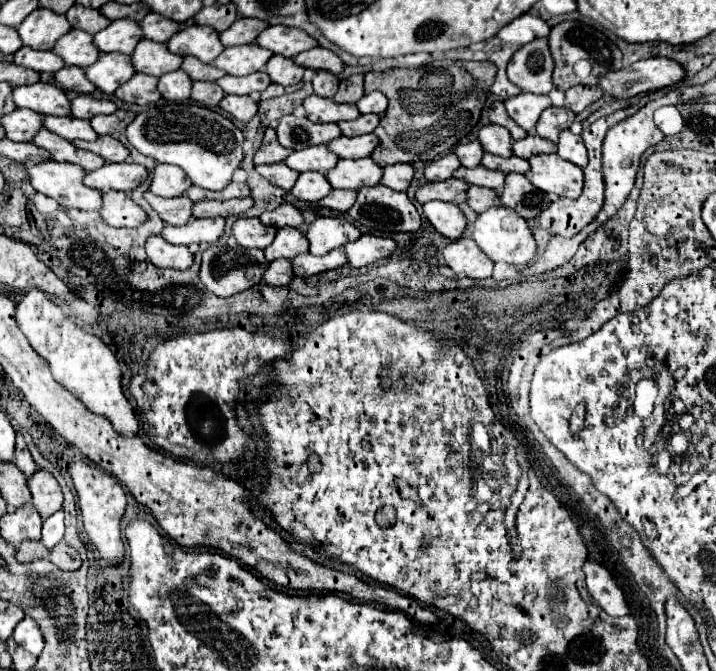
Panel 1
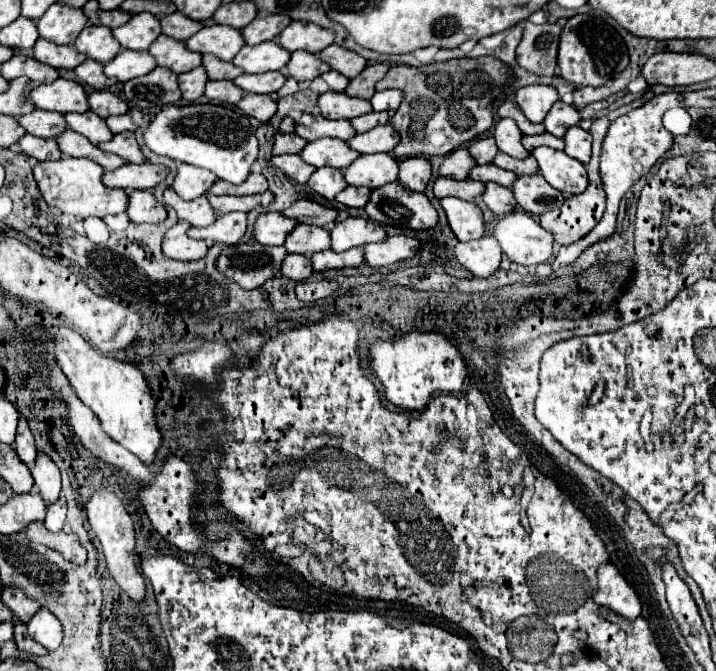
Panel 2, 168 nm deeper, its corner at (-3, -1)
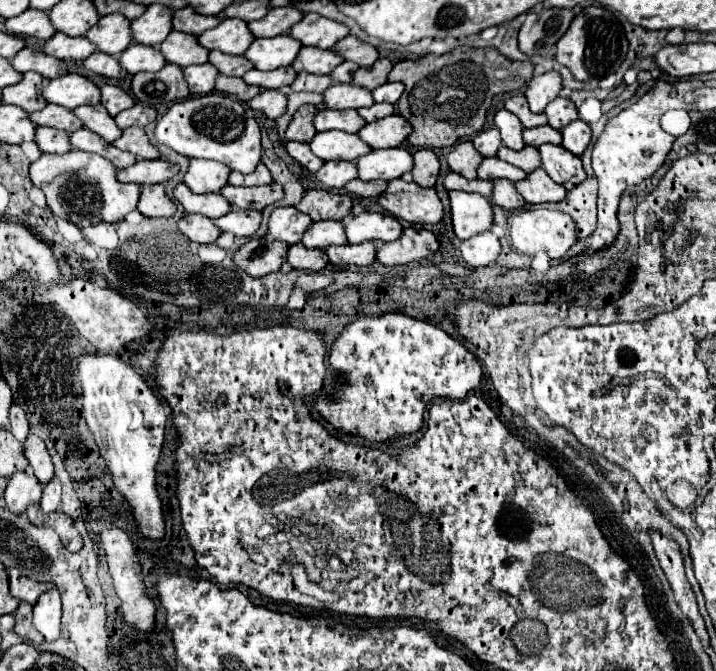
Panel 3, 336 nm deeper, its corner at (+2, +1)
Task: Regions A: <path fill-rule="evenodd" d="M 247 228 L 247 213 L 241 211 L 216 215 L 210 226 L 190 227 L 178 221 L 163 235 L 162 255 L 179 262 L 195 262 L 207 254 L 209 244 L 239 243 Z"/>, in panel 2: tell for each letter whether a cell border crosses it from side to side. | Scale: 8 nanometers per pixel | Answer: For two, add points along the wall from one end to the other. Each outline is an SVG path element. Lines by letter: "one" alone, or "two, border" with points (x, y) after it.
A: two, border (190, 227), (185, 233), (189, 237), (203, 239), (209, 243)

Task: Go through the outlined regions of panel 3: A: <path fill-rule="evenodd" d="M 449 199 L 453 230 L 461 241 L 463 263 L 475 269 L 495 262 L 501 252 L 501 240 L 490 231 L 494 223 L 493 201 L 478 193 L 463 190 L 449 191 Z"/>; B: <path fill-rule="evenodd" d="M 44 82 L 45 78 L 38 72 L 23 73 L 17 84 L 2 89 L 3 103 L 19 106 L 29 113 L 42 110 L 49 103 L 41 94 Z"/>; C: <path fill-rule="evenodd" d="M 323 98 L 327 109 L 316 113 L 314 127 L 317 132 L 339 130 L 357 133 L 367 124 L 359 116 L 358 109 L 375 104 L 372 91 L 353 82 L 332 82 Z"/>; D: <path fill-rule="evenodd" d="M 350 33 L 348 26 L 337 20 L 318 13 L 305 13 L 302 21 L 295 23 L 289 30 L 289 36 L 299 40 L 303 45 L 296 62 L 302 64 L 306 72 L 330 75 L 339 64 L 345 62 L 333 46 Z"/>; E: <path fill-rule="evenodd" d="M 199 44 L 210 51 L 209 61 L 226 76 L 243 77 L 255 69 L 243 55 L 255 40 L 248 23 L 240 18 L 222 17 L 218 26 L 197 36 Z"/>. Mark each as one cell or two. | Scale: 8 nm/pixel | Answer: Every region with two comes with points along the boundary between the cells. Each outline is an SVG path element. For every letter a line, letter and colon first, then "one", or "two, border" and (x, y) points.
A: two, border (489, 231), (475, 233), (461, 241)
B: one
C: two, border (327, 109), (342, 109), (357, 109)
D: two, border (303, 46), (314, 45), (332, 49)
E: two, border (211, 51), (218, 49), (225, 53), (242, 55)

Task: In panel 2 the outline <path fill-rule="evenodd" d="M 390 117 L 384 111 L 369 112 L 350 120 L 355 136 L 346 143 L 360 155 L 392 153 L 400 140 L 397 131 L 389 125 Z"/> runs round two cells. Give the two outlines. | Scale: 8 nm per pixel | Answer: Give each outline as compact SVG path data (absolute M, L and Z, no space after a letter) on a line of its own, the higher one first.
M372 111L368 114L363 114L363 116L357 116L357 118L352 118L350 122L355 129L355 132L361 134L369 132L369 130L373 130L375 126L387 124L389 120L390 117L386 112Z
M387 123L375 126L369 132L356 133L346 143L351 147L351 150L355 150L360 155L371 155L381 152L392 153L399 140L400 136L397 131Z

